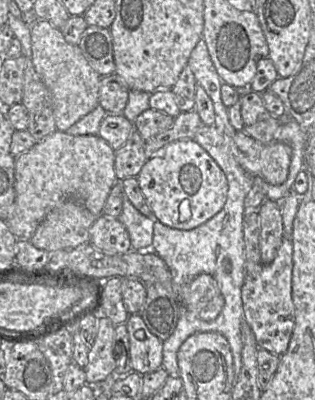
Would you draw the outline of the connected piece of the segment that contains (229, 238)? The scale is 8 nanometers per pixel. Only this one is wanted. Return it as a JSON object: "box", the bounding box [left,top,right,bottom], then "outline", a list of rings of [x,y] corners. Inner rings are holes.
{"box":[151,39,255,382],"outline":[[[201,39],[193,51],[188,60],[188,67],[193,72],[196,82],[200,85],[208,96],[211,98],[214,110],[215,110],[215,124],[212,126],[204,125],[200,128],[195,136],[193,141],[198,143],[202,148],[204,148],[208,154],[216,161],[216,163],[220,166],[220,168],[225,173],[228,180],[228,195],[227,200],[220,212],[218,212],[211,219],[206,221],[205,223],[199,225],[198,227],[191,230],[180,230],[168,227],[161,223],[160,221],[154,222],[153,227],[153,243],[151,250],[157,253],[167,264],[168,268],[172,271],[173,278],[173,288],[176,291],[176,285],[178,284],[187,284],[194,277],[199,274],[209,274],[214,279],[216,279],[219,288],[224,297],[224,306],[220,314],[216,319],[212,321],[205,321],[199,319],[195,316],[194,313],[187,311],[183,304],[181,303],[181,316],[177,323],[177,326],[172,333],[172,335],[163,342],[163,362],[162,368],[164,368],[170,377],[179,377],[179,366],[177,360],[177,353],[180,346],[183,342],[190,337],[191,335],[198,332],[218,332],[222,334],[227,341],[229,342],[230,348],[233,354],[233,363],[234,363],[234,376],[235,382],[238,380],[240,371],[242,369],[242,351],[243,351],[243,343],[242,343],[242,320],[244,320],[243,313],[243,305],[242,305],[242,286],[245,280],[245,265],[247,259],[245,257],[245,244],[244,244],[244,234],[243,234],[243,219],[245,214],[245,198],[253,185],[255,184],[255,180],[253,176],[251,176],[238,162],[237,158],[233,154],[231,150],[231,138],[235,133],[234,127],[231,125],[229,121],[228,108],[223,104],[221,98],[221,86],[224,83],[220,78],[217,70],[210,58],[206,43],[203,39]]]}

